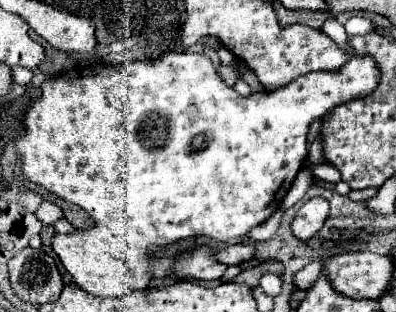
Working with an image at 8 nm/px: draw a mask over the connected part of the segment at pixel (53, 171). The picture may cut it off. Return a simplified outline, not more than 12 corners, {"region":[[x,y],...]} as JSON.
{"region":[[206,54],[58,74],[26,182],[96,220],[52,240],[94,296],[156,248],[244,238],[308,126],[380,68],[240,96]]}

